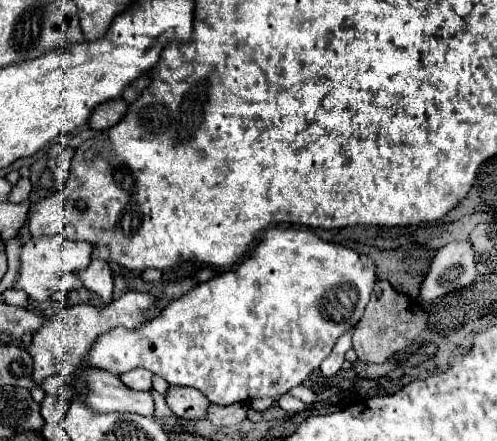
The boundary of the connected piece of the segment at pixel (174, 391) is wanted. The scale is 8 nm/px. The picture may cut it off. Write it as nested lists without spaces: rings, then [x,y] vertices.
[[[170,386],[166,392],[166,404],[176,416],[200,420],[200,418],[206,418],[206,408],[210,402],[194,388]]]

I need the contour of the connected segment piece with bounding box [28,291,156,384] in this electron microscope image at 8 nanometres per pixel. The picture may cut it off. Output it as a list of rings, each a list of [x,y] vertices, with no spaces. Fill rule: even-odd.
[[[130,291],[112,300],[106,306],[88,306],[88,304],[76,304],[70,306],[56,316],[32,338],[32,346],[28,352],[34,358],[34,382],[38,384],[46,376],[60,375],[64,382],[71,382],[71,376],[79,368],[90,348],[94,346],[96,338],[114,330],[116,326],[124,328],[138,328],[148,318],[144,316],[144,310],[153,306],[156,299],[150,294],[138,291]]]

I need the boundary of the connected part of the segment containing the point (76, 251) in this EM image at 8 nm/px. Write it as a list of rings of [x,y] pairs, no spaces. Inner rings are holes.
[[[40,236],[40,238],[30,238],[22,246],[22,256],[20,256],[20,276],[16,282],[16,288],[24,290],[28,298],[32,300],[48,300],[54,292],[64,290],[78,290],[82,286],[78,272],[84,270],[92,258],[94,246],[90,242],[72,242],[66,240],[64,236]]]

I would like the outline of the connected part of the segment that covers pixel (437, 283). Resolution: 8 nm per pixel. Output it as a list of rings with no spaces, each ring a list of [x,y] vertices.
[[[450,242],[436,252],[430,274],[422,282],[420,298],[434,302],[452,290],[470,286],[476,278],[476,254],[470,242]]]

